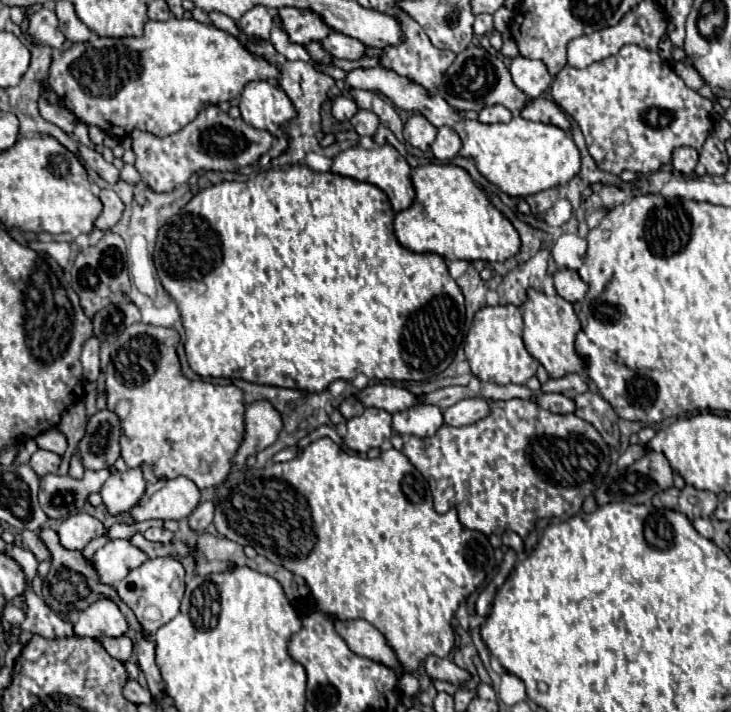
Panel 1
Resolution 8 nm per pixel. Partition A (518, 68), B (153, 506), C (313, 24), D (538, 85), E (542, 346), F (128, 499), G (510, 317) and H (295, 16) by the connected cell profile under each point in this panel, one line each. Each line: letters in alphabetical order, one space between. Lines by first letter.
A D
B
C H
E
F
G

